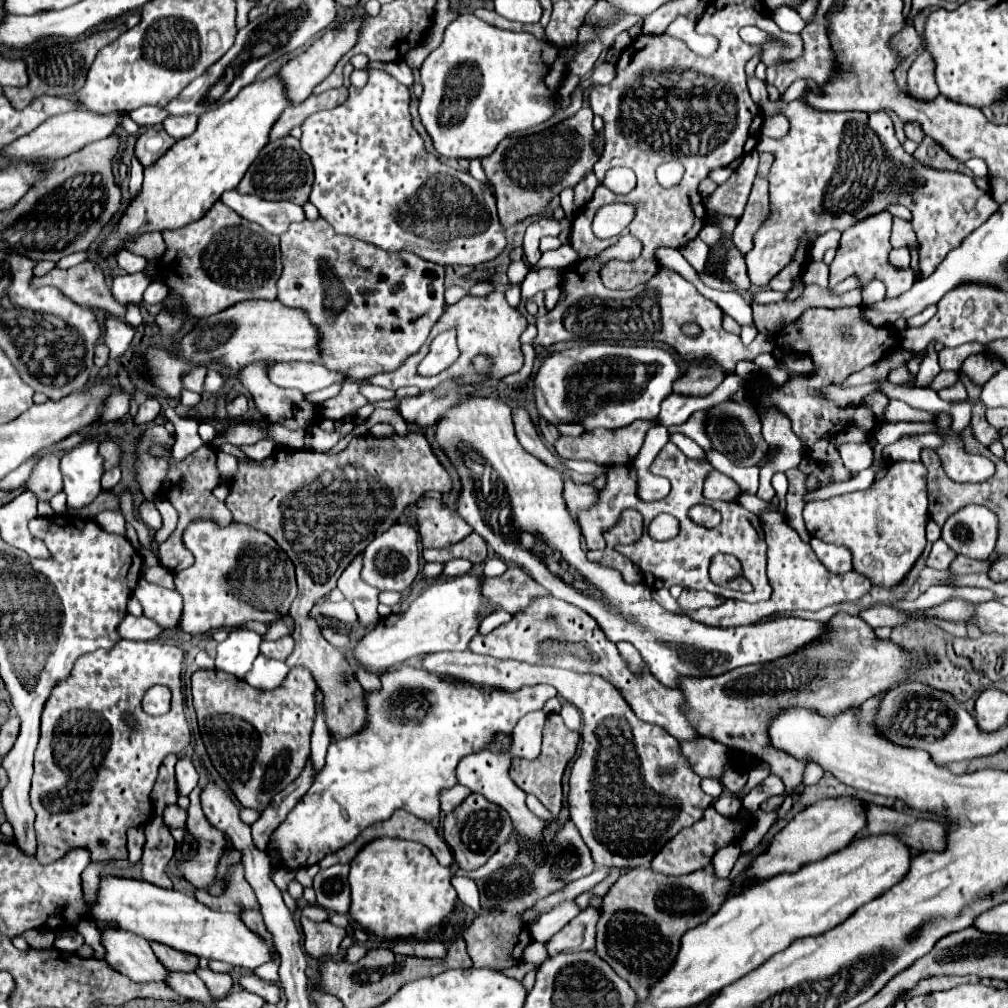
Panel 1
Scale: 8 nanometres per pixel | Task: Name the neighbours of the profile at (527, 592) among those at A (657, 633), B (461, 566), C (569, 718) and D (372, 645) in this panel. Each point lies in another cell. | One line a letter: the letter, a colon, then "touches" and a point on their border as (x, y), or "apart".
A: touches (531, 577)
B: apart
C: apart
D: touches (481, 589)

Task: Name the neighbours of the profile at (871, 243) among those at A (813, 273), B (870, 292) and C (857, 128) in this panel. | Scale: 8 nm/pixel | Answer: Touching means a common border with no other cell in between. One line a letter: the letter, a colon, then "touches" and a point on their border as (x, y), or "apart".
A: touches (828, 275)
B: touches (873, 279)
C: touches (862, 220)

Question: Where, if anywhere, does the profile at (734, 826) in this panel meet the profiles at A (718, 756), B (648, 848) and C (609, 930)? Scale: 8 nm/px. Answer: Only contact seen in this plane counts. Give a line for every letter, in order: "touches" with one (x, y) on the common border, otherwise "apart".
A: apart
B: touches (678, 831)
C: touches (677, 875)

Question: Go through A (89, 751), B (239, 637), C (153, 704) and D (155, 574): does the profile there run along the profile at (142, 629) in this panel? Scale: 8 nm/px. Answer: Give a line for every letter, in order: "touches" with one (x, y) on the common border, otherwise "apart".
A: touches (139, 640)
B: apart
C: apart
D: apart

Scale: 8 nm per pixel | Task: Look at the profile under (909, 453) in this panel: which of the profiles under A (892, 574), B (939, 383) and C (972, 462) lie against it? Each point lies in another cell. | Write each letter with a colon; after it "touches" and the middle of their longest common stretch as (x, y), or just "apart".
A: touches (904, 460)
B: apart
C: touches (942, 442)

